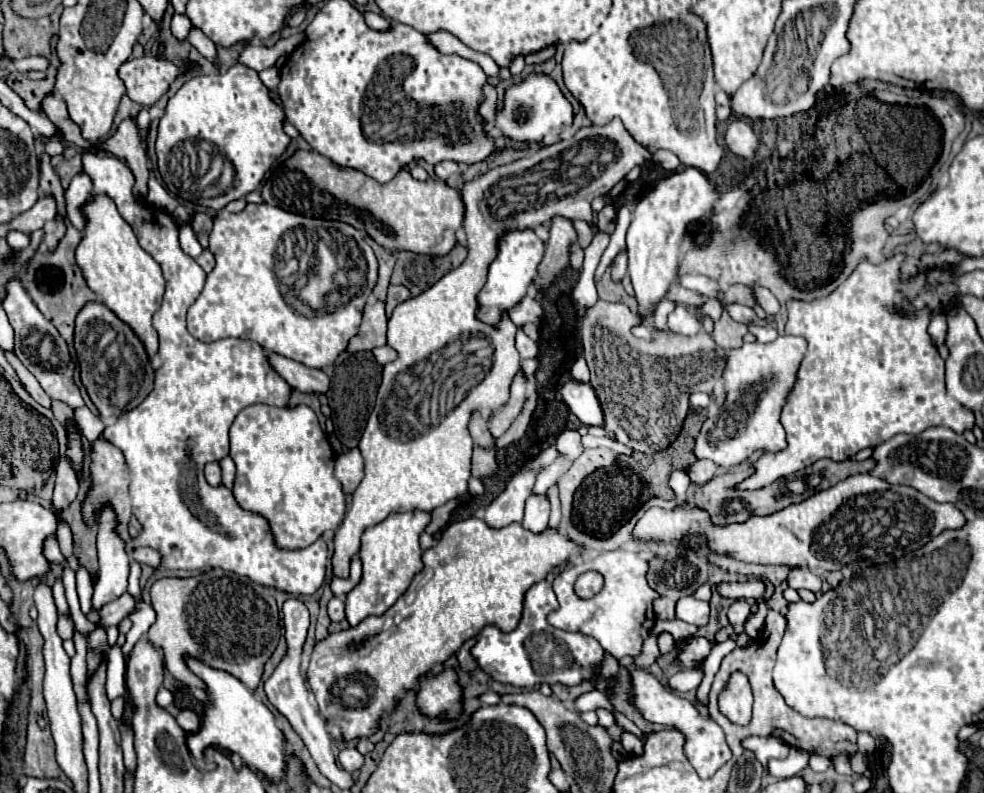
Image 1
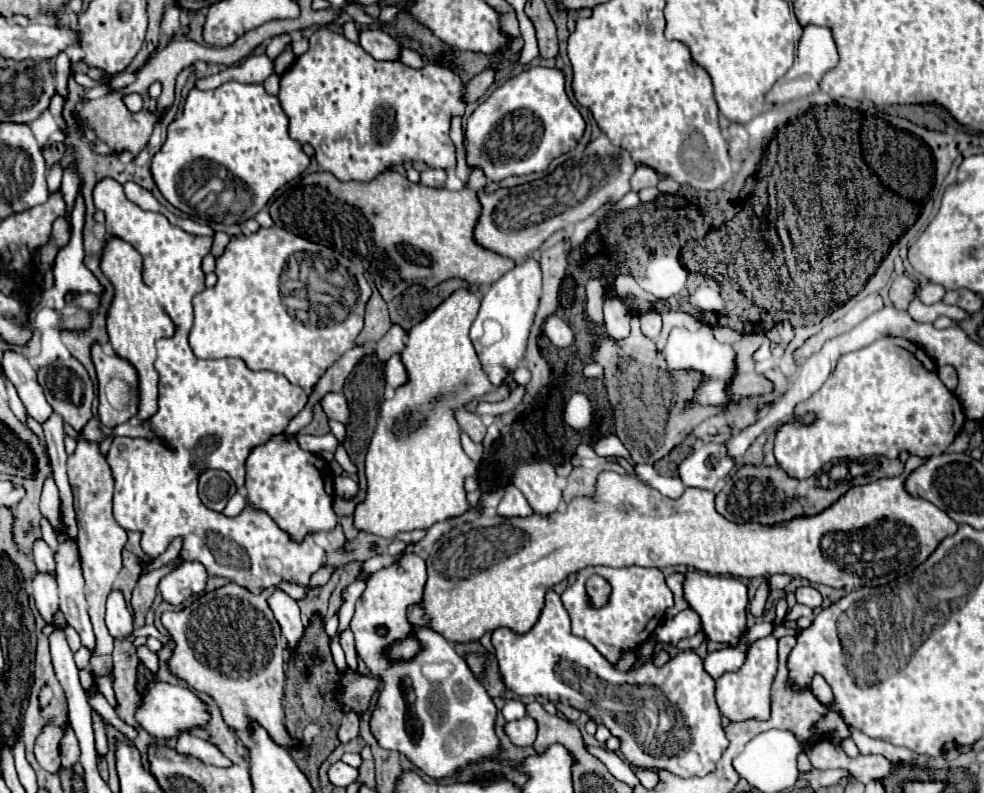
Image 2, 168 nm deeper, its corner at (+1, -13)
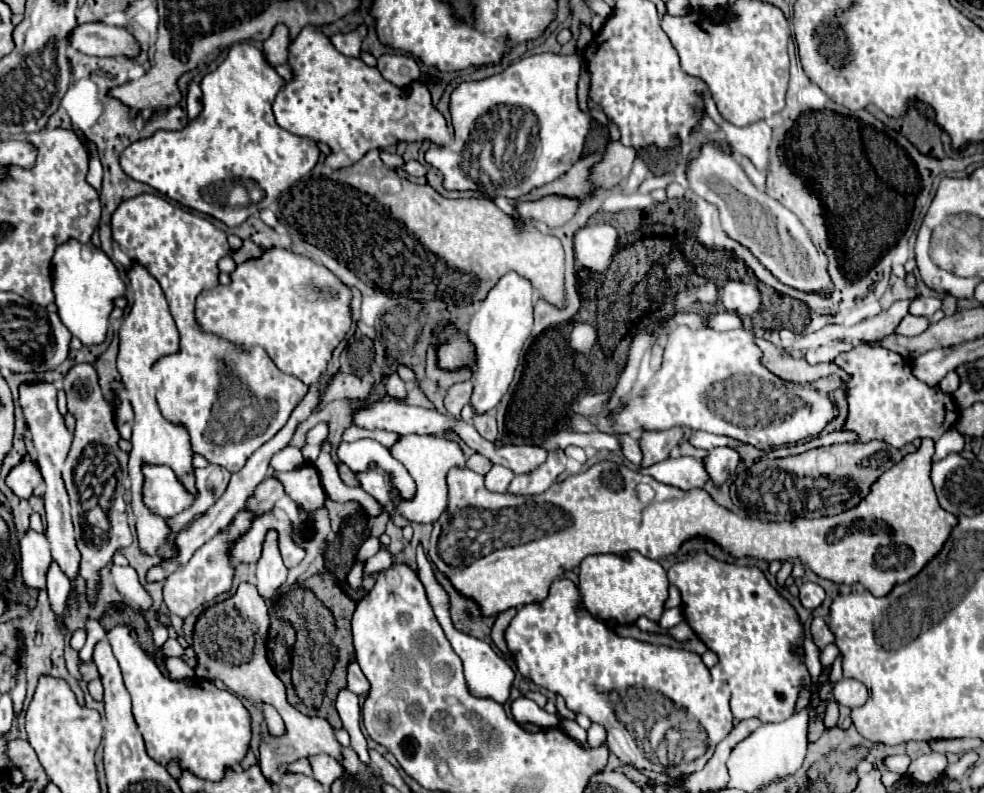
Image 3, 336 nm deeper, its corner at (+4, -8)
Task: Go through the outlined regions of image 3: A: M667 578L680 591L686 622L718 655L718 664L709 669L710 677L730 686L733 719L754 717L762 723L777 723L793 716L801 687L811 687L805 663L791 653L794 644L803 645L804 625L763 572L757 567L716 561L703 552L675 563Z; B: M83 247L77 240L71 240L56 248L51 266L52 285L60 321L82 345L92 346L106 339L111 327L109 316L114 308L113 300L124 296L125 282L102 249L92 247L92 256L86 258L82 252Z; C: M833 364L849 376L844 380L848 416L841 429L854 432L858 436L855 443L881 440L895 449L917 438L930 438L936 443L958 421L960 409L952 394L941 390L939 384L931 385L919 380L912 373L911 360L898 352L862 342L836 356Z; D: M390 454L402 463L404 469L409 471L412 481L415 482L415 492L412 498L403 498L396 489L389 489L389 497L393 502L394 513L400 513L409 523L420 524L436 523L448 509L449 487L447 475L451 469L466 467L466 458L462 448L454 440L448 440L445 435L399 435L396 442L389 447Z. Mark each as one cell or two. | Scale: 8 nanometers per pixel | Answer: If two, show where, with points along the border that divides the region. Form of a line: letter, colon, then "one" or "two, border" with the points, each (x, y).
A: one
B: one
C: one
D: one

